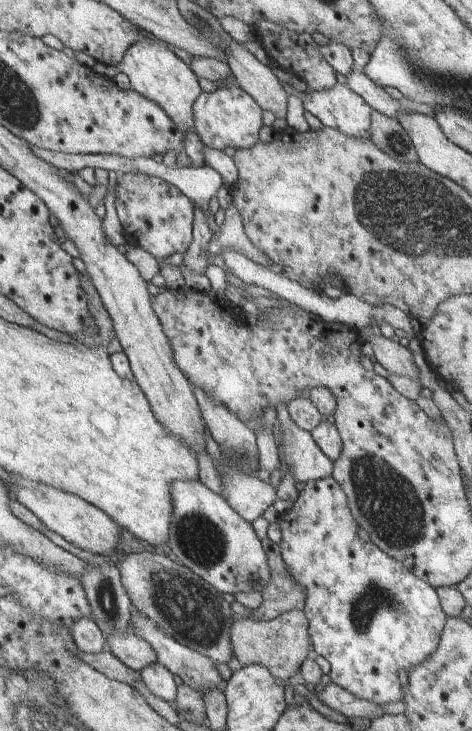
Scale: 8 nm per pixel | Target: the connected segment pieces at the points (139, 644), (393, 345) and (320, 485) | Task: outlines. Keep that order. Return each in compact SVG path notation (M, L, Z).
M114 631L106 640L107 650L132 671L141 672L157 661L155 650L136 634Z
M367 325L358 331L358 334L372 347L374 360L380 363L390 375L408 377L419 383L419 371L413 364L413 354L410 350L383 335L374 334L373 331L373 328Z
M333 478L323 479L320 481L310 482L305 487L297 502L294 503L294 508L288 512L278 514L276 523L281 527L283 535L281 554L287 567L287 572L294 577L304 588L306 599L303 612L309 621L309 636L311 639L312 648L319 656L326 659L330 663L330 680L333 684L348 690L354 696L367 699L374 702L376 705L384 705L388 703L396 703L403 700L404 689L400 684L400 670L405 670L407 673L418 667L422 661L428 660L433 653L437 652L437 648L442 643L443 629L446 627L447 614L443 612L442 602L439 601L438 592L431 588L426 581L420 580L414 573L406 569L398 560L391 558L382 549L377 548L376 544L362 540L357 534L359 528L358 522L354 518L347 504L347 494L340 489L338 482Z

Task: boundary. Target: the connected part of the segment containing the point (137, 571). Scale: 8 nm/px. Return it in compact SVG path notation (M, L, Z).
M123 554L115 567L132 608L151 619L179 644L206 656L214 663L226 663L232 655L229 632L234 620L231 606L190 568L173 562L164 554Z

